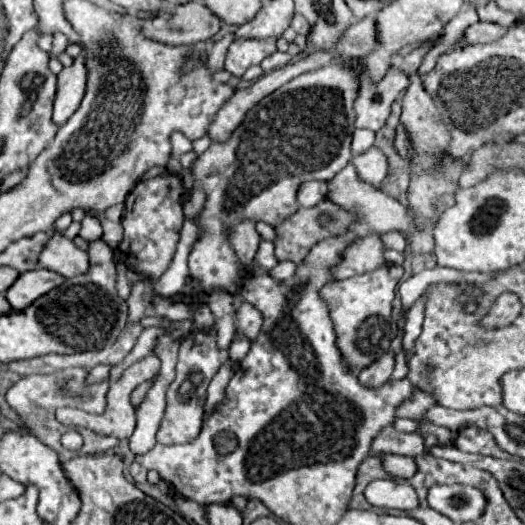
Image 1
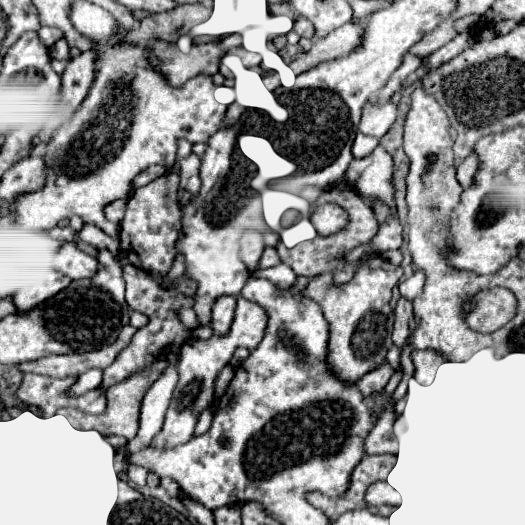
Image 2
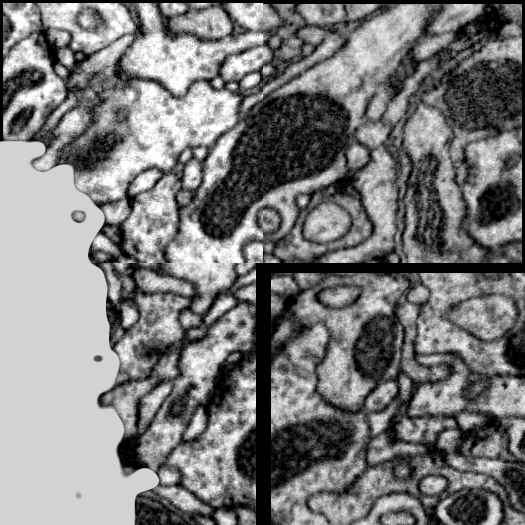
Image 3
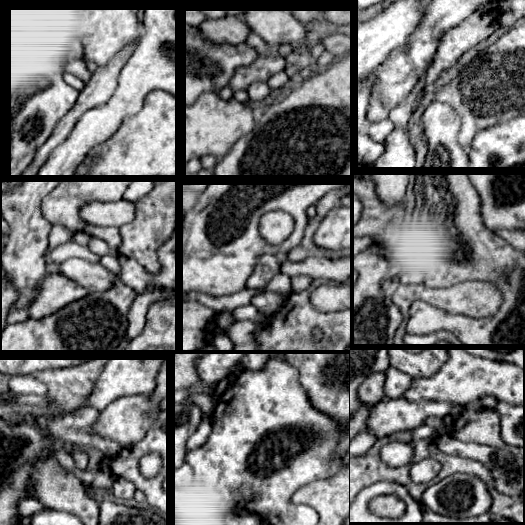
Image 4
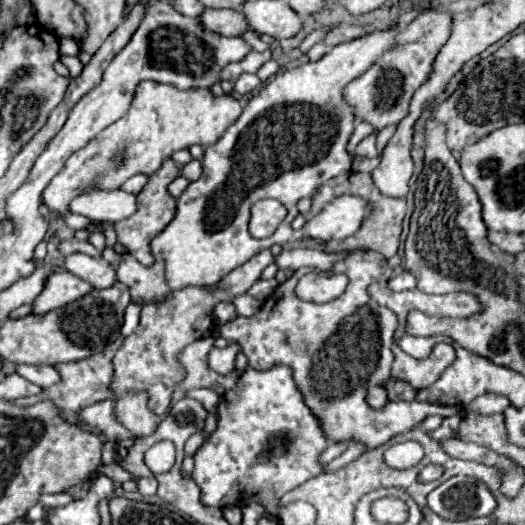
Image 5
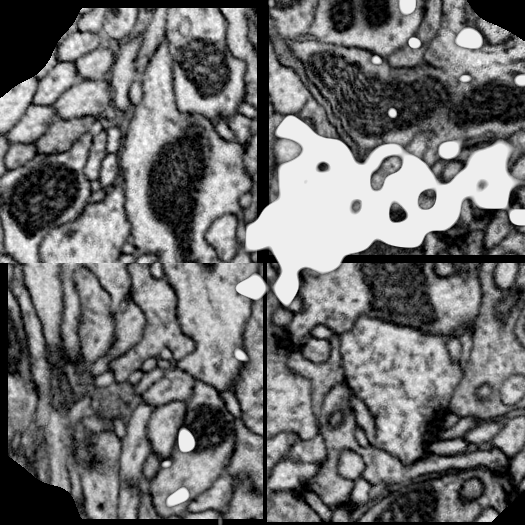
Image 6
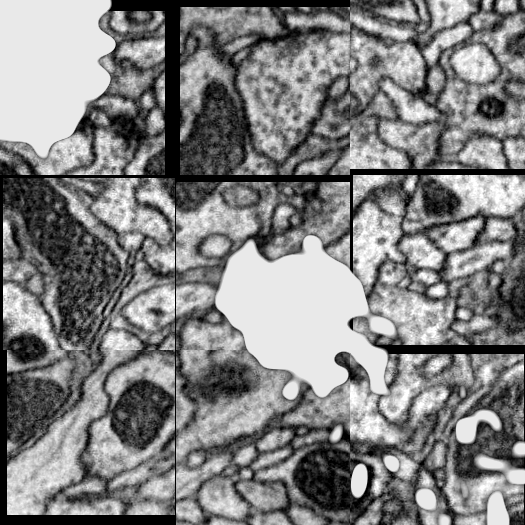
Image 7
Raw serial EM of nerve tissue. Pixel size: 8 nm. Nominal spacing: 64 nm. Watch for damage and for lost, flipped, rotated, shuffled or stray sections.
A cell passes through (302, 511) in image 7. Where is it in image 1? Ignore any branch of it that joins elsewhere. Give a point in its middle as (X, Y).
(134, 0)

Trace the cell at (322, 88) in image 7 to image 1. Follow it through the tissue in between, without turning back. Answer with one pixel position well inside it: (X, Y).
(304, 423)

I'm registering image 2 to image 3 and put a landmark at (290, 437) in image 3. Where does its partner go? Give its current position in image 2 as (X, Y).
(282, 427)

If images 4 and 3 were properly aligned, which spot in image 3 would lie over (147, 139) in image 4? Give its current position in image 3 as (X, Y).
(138, 132)

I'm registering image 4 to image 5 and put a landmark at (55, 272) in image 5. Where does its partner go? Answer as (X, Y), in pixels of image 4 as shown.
(57, 278)

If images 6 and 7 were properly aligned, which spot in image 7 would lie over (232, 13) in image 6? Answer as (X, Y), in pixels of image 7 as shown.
(78, 425)

